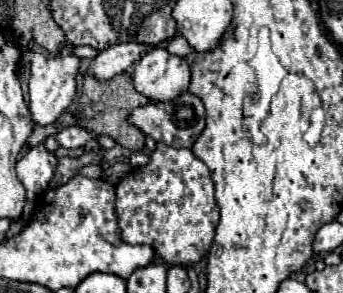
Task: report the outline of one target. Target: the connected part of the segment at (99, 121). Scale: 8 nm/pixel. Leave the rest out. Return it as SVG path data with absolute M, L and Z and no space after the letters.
M122 72L122 74L116 74L114 78L106 80L106 82L100 82L98 78L94 76L86 76L84 78L84 84L82 84L82 98L80 98L80 126L88 128L88 130L94 130L96 134L104 134L104 136L110 136L112 140L116 140L120 146L124 148L130 148L130 150L144 150L144 142L146 142L146 134L136 128L134 124L128 122L128 116L134 108L138 106L144 106L152 100L148 100L146 96L142 96L140 92L136 94L136 88L134 88L134 82L132 82L132 76Z

